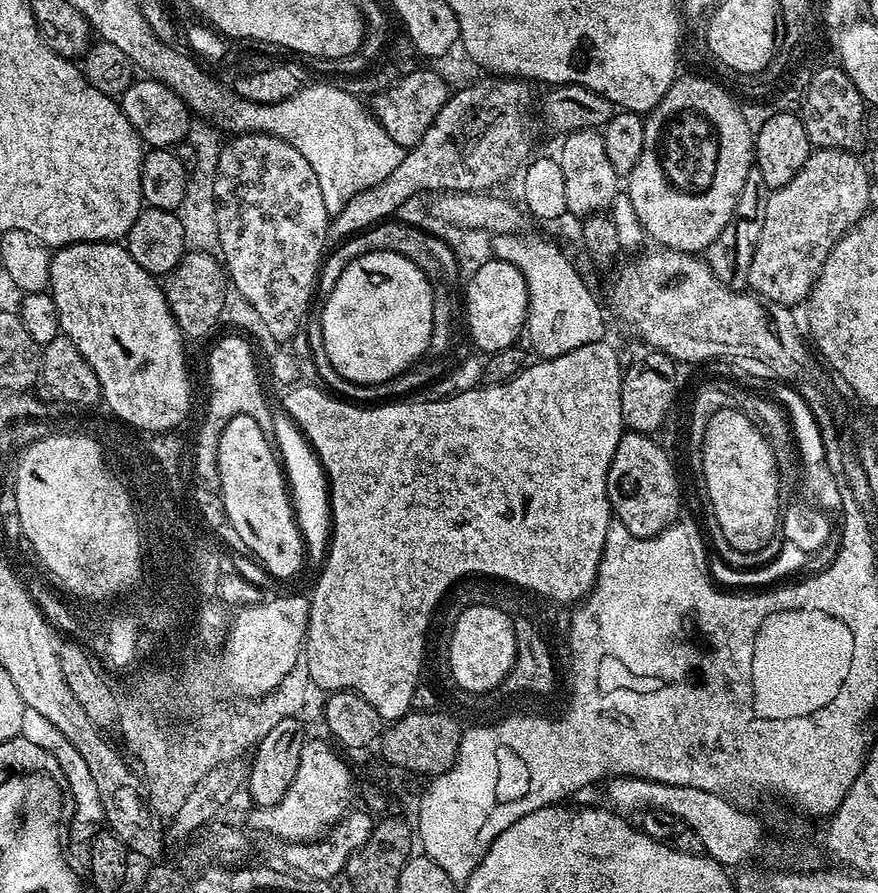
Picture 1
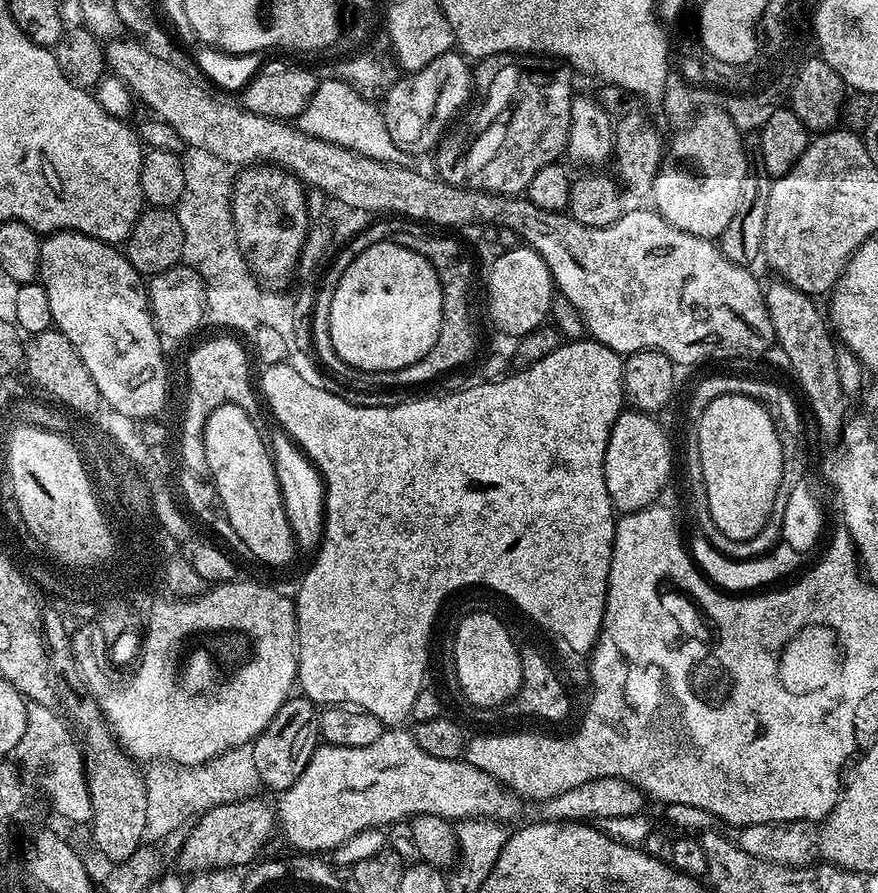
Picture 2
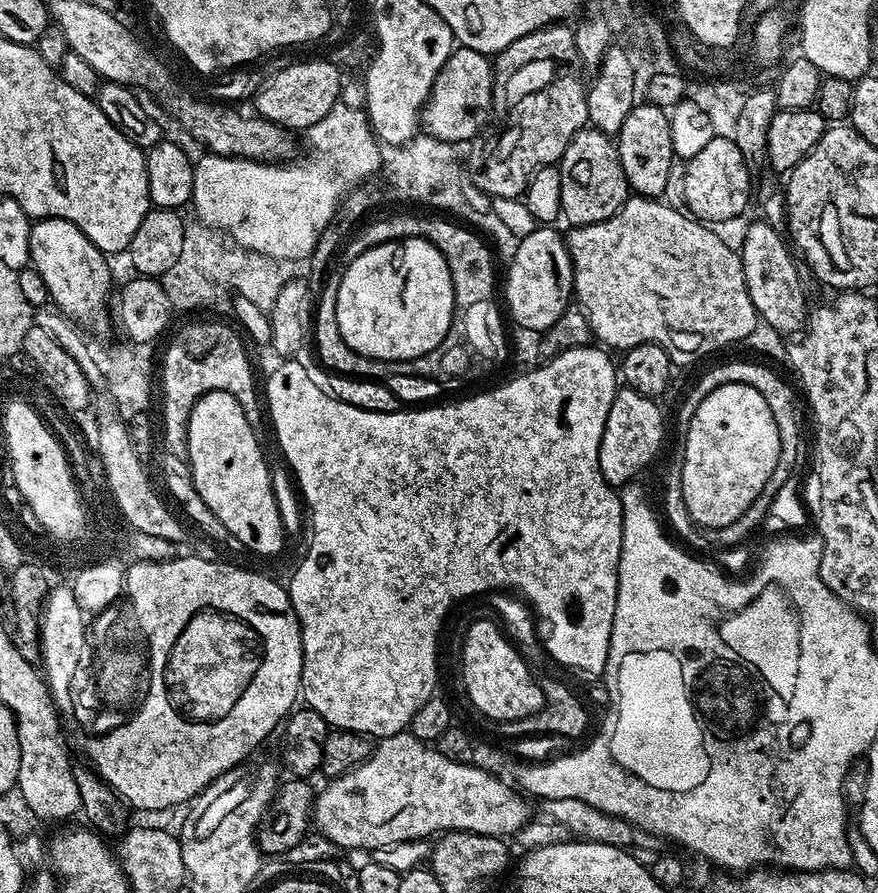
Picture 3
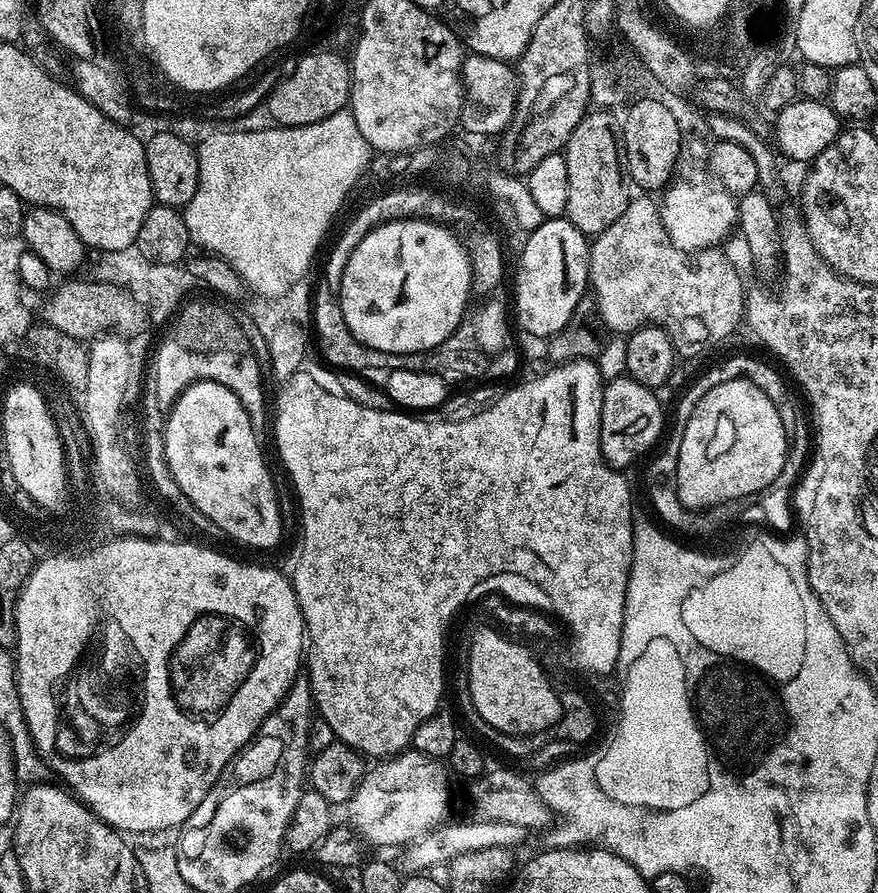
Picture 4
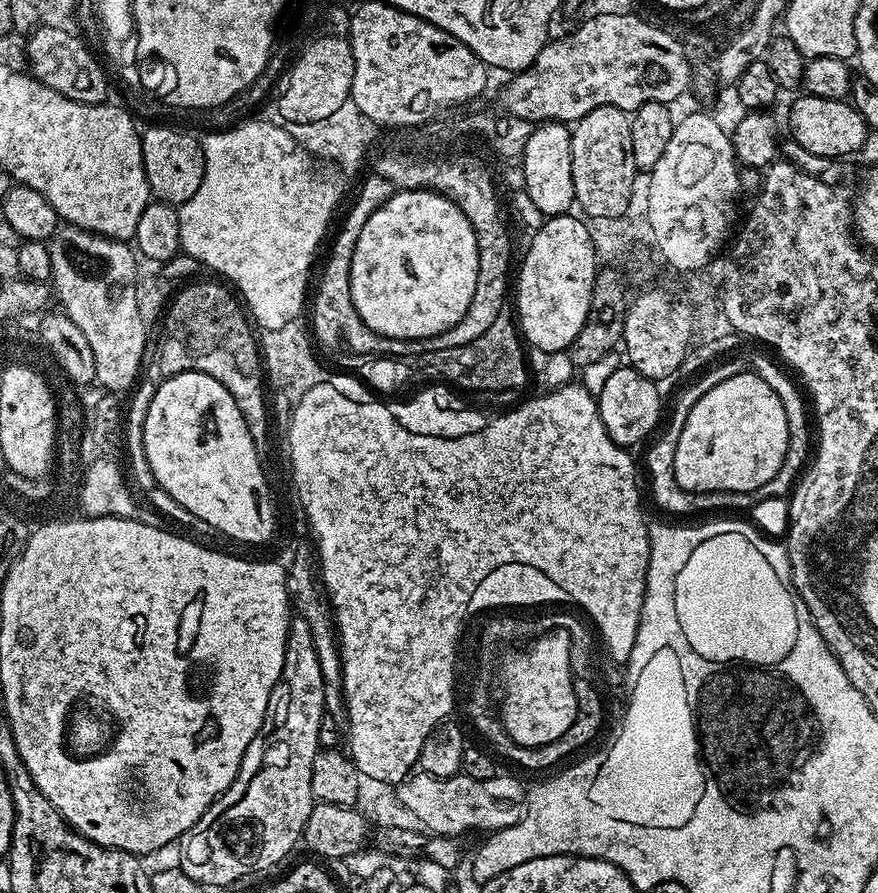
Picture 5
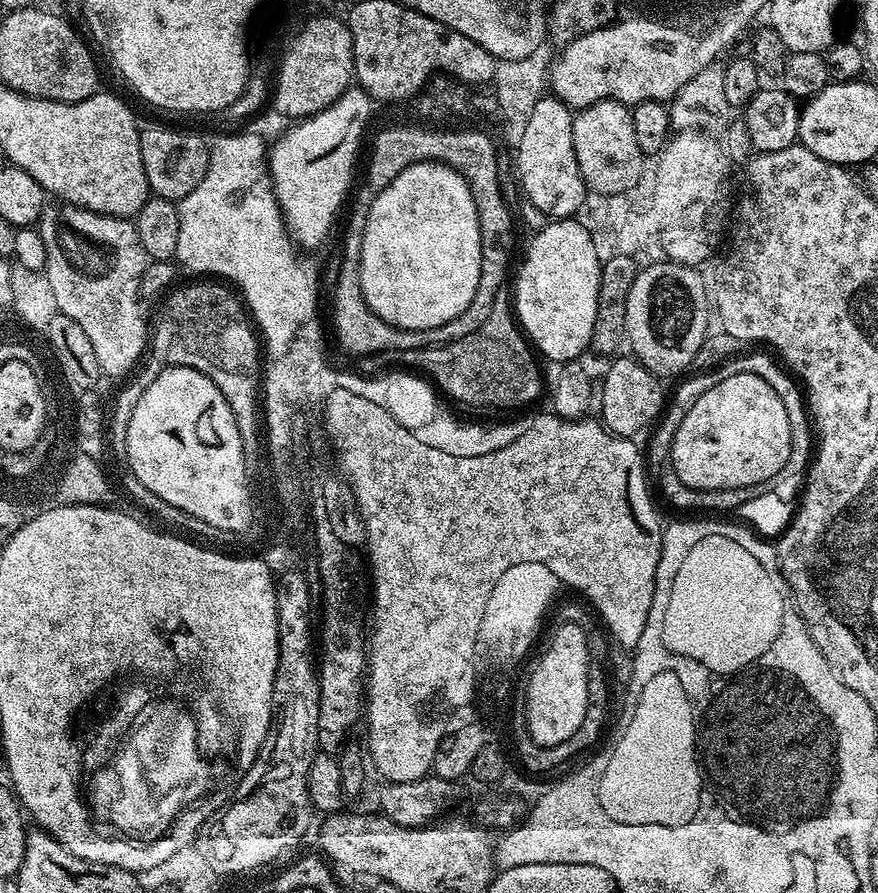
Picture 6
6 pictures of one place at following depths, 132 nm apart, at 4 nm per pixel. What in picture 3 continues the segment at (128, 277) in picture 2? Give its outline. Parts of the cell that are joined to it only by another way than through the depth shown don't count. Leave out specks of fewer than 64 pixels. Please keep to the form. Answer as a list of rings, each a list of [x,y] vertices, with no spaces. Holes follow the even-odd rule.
[[[46,218],[45,220],[36,220],[30,230],[30,264],[36,269],[36,272],[42,274],[42,282],[46,282],[46,290],[48,291],[49,301],[54,305],[57,304],[66,315],[72,320],[96,320],[104,312],[104,307],[109,307],[112,292],[112,272],[108,269],[109,257],[100,251],[98,246],[94,246],[94,242],[90,242],[90,238],[86,238],[86,234],[82,234],[82,230],[78,230],[78,226],[74,226],[74,222],[66,222],[62,218]]]

